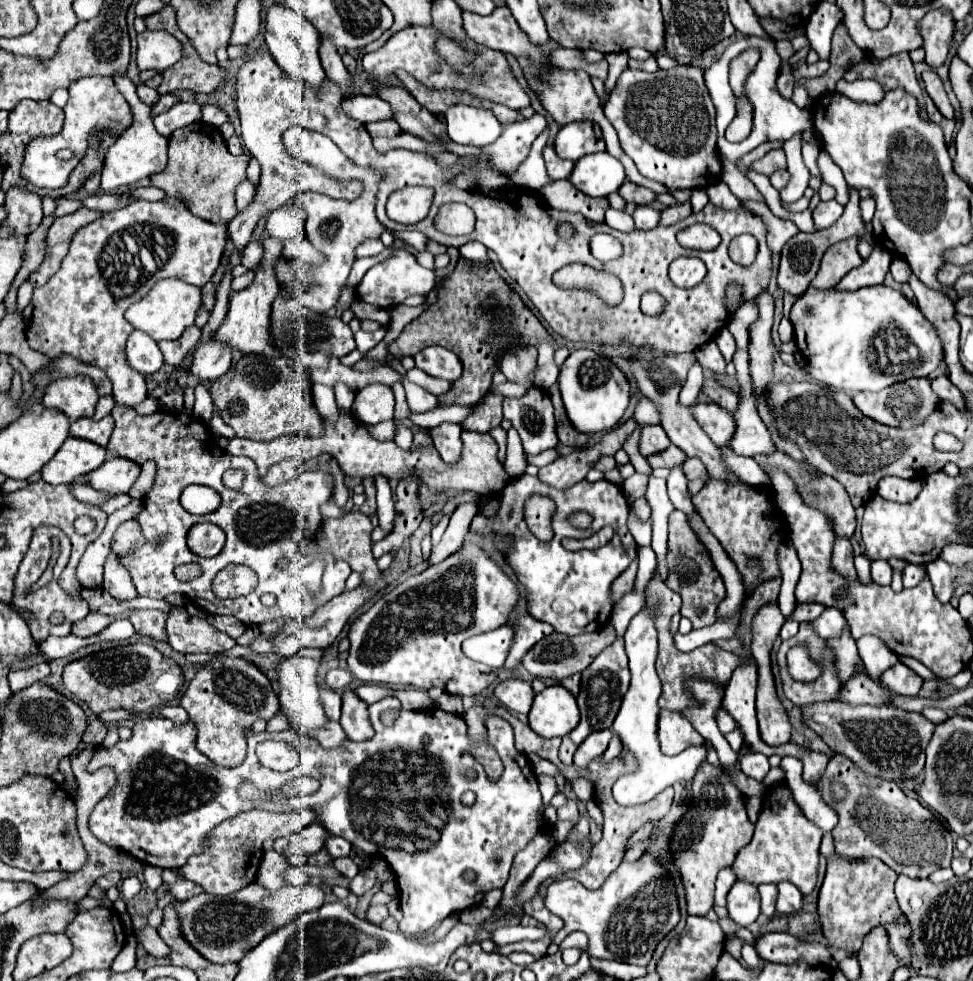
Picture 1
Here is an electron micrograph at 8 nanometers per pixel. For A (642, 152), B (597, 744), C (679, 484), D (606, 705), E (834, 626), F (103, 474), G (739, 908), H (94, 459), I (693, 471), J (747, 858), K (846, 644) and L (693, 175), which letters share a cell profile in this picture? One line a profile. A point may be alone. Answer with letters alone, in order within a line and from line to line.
A L
B
C
D
E
F
G
H
I
J
K

